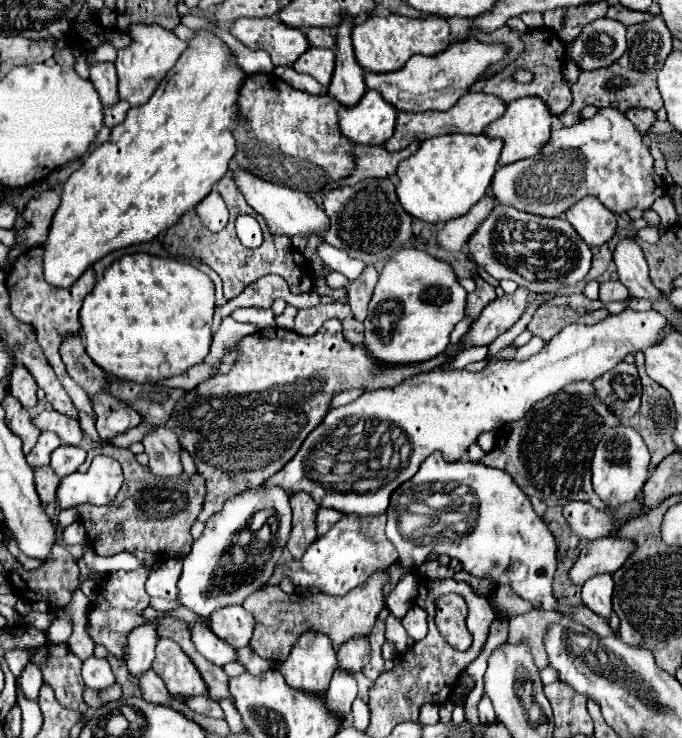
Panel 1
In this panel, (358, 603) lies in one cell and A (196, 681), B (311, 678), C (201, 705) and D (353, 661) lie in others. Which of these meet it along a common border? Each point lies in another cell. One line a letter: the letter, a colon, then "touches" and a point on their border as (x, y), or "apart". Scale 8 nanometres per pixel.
A: apart
B: touches (304, 632)
C: apart
D: touches (351, 639)

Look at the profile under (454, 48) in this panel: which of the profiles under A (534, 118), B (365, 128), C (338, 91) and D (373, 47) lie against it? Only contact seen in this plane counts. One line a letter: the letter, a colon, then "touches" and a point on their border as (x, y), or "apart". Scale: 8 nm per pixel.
A: apart
B: touches (384, 98)
C: touches (364, 82)
D: touches (411, 57)

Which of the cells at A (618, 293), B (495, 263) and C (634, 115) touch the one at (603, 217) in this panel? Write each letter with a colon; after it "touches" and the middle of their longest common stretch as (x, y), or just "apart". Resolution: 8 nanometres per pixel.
A: apart
B: touches (577, 232)
C: apart

